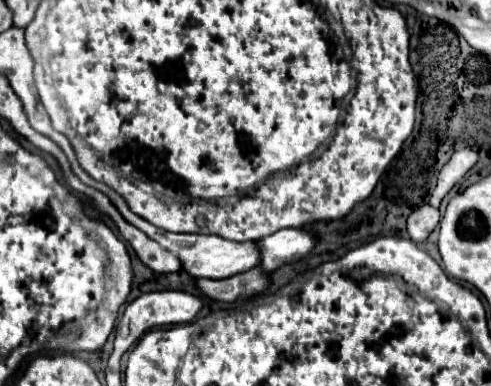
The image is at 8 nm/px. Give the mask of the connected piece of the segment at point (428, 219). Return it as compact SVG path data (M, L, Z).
M430 205L416 207L408 217L408 235L410 235L410 239L414 243L424 241L434 231L438 221L440 221L438 209L434 209Z

